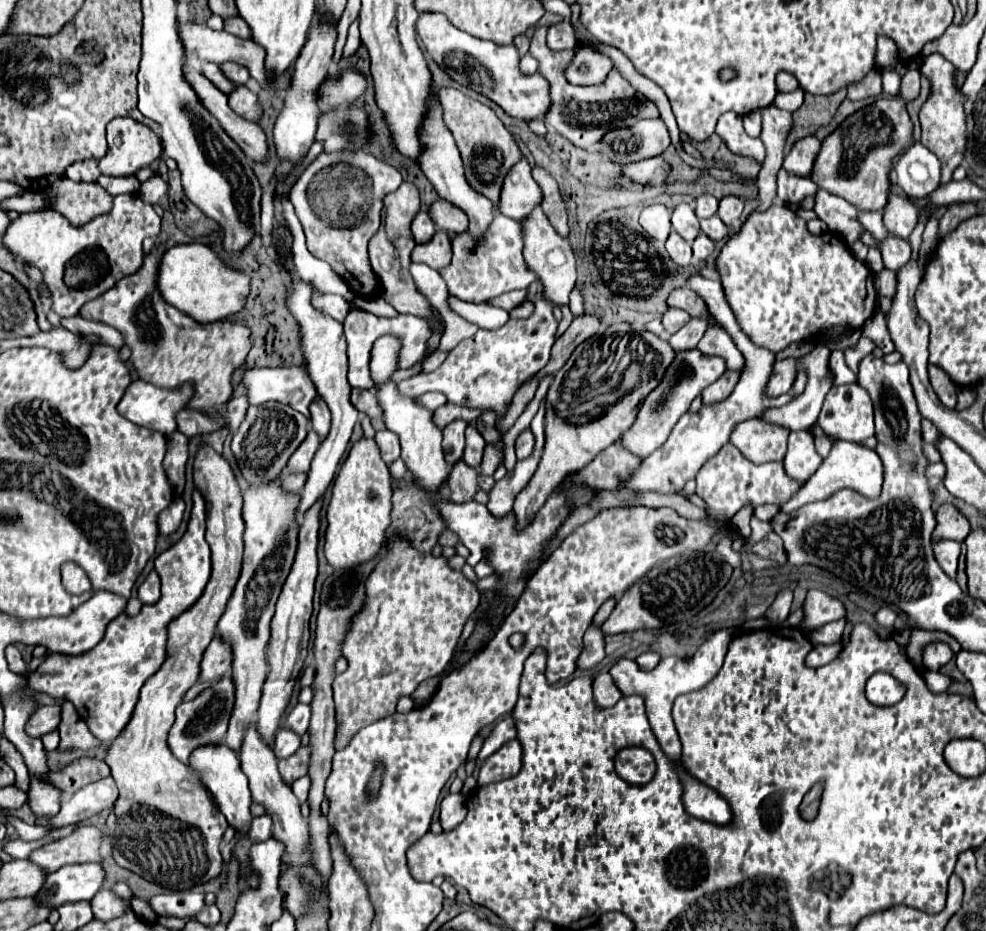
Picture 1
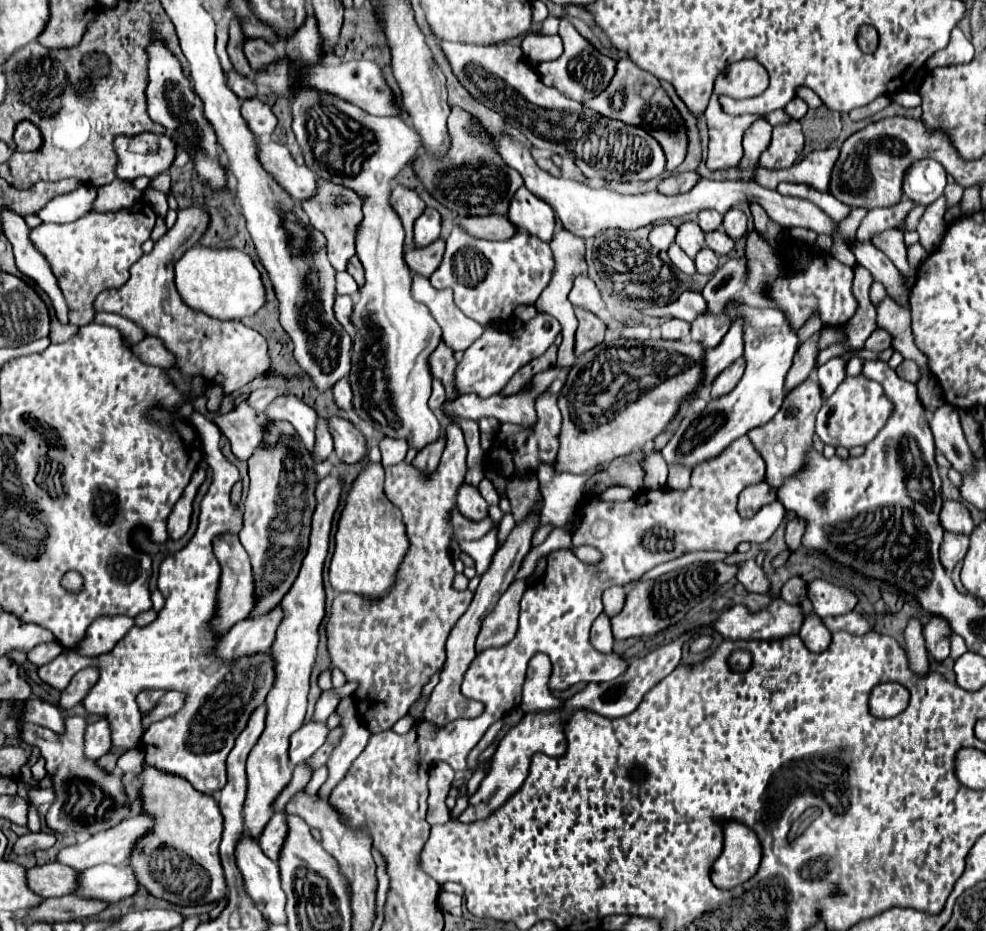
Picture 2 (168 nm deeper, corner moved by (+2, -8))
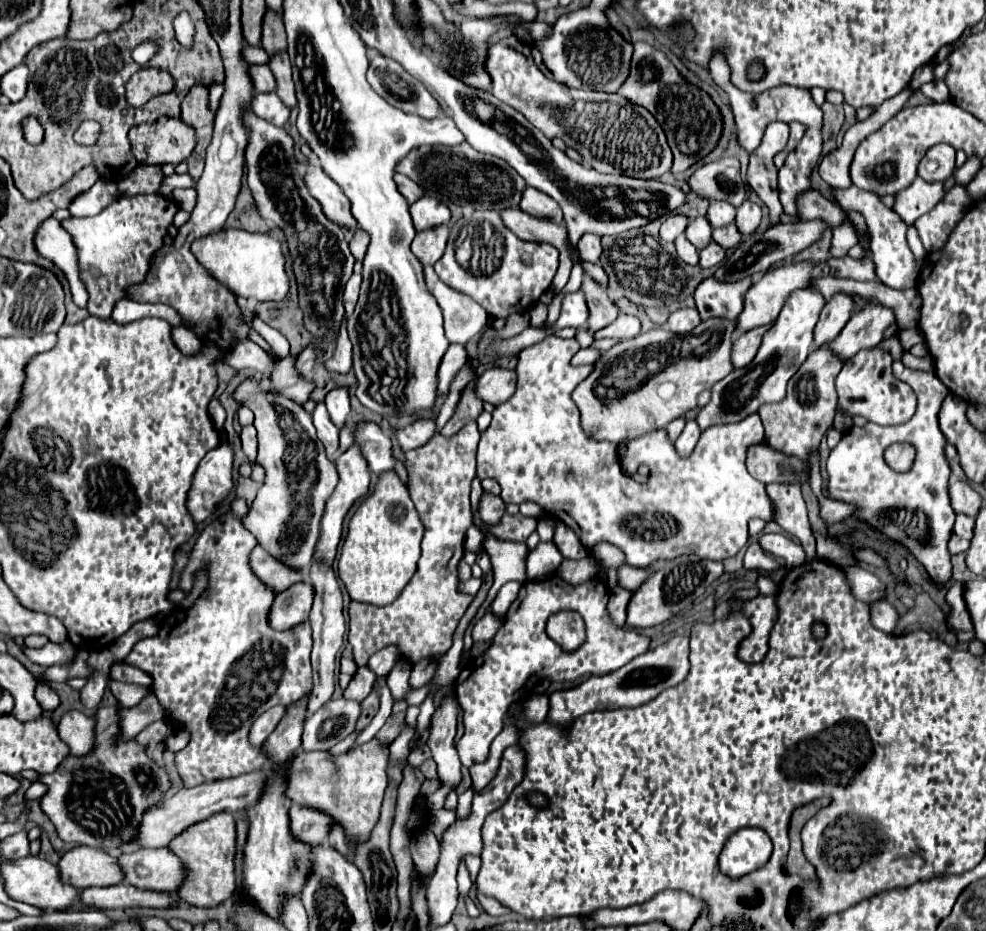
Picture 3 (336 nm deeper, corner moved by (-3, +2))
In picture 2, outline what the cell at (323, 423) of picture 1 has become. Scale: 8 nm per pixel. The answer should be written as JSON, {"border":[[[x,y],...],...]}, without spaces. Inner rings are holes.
{"border":[[[329,417],[327,427],[331,429],[331,437],[335,443],[337,459],[345,463],[357,463],[365,457],[365,437],[343,417]]]}

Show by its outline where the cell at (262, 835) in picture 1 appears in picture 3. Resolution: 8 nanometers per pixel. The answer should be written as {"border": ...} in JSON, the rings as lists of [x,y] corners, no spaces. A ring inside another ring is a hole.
{"border":[[[292,805],[290,807],[290,827],[296,839],[312,845],[322,845],[328,841],[328,833],[332,829],[334,821],[330,815],[320,813],[314,807],[302,807]]]}

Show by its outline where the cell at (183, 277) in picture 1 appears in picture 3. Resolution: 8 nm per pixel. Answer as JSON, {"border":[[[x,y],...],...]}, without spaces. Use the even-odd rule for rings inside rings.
{"border":[[[220,229],[212,235],[200,237],[192,243],[194,257],[234,295],[254,297],[258,301],[282,301],[290,289],[290,281],[286,275],[286,257],[282,253],[280,241],[250,231],[236,229]]]}

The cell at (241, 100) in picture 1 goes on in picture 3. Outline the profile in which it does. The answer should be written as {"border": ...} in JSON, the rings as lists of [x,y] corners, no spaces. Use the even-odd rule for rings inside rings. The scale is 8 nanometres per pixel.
{"border":[[[258,93],[252,101],[252,111],[276,127],[282,127],[290,117],[290,109],[280,101],[276,93]]]}

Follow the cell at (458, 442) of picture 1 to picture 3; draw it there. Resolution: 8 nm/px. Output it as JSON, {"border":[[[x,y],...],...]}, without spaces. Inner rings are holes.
{"border":[[[472,421],[452,437],[438,433],[426,445],[406,453],[406,469],[410,475],[408,491],[426,529],[422,557],[414,577],[394,603],[386,607],[372,607],[356,601],[350,603],[348,641],[354,649],[354,661],[358,665],[366,665],[372,653],[388,645],[398,645],[400,653],[410,655],[412,663],[436,653],[446,653],[452,647],[452,635],[458,627],[458,621],[474,599],[472,595],[458,591],[458,563],[464,555],[466,531],[472,525],[470,483],[476,477],[478,439],[480,431],[476,421]]]}

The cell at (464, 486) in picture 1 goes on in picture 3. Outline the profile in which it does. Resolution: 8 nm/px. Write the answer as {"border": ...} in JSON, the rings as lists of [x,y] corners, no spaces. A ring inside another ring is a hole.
{"border":[[[490,493],[482,495],[482,501],[480,501],[480,519],[486,525],[500,523],[504,513],[506,513],[506,505],[504,505],[504,501],[500,497],[490,495]]]}

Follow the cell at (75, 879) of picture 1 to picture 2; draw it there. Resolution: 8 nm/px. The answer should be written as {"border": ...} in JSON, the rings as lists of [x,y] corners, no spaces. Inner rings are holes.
{"border":[[[95,865],[79,873],[79,885],[75,895],[87,899],[101,899],[105,903],[119,901],[137,891],[137,879],[129,865]]]}

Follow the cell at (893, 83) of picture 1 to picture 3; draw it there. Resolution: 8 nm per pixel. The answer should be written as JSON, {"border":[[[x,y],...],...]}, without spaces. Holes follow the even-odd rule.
{"border":[[[934,81],[928,85],[922,85],[922,93],[926,97],[930,97],[932,101],[948,101],[950,99],[950,93],[948,93],[948,87],[944,81]]]}

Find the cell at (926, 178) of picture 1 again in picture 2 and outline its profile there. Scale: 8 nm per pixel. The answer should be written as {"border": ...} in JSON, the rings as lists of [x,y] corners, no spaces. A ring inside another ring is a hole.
{"border":[[[921,159],[907,169],[903,179],[903,195],[917,205],[929,205],[943,195],[945,189],[945,169],[937,161]]]}

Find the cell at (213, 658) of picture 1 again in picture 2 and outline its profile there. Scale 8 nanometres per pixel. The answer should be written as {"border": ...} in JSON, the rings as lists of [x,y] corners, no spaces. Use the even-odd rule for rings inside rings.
{"border":[[[275,607],[271,613],[257,619],[243,619],[225,633],[217,647],[215,655],[225,661],[237,661],[239,657],[249,657],[255,653],[263,653],[271,647],[275,639],[275,629],[283,619],[283,611]]]}

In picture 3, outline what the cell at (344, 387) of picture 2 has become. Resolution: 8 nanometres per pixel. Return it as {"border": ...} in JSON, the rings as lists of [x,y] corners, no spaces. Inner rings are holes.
{"border":[[[344,323],[344,327],[340,327],[340,335],[336,335],[336,353],[326,363],[326,367],[330,371],[338,371],[338,373],[348,373],[352,369],[352,343],[348,339],[346,323]]]}

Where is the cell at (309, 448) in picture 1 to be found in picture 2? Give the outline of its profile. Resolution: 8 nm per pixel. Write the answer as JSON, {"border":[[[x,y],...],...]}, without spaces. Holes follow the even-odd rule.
{"border":[[[317,419],[317,431],[315,431],[315,449],[311,449],[313,461],[325,461],[333,453],[333,439],[327,431],[325,419]]]}

